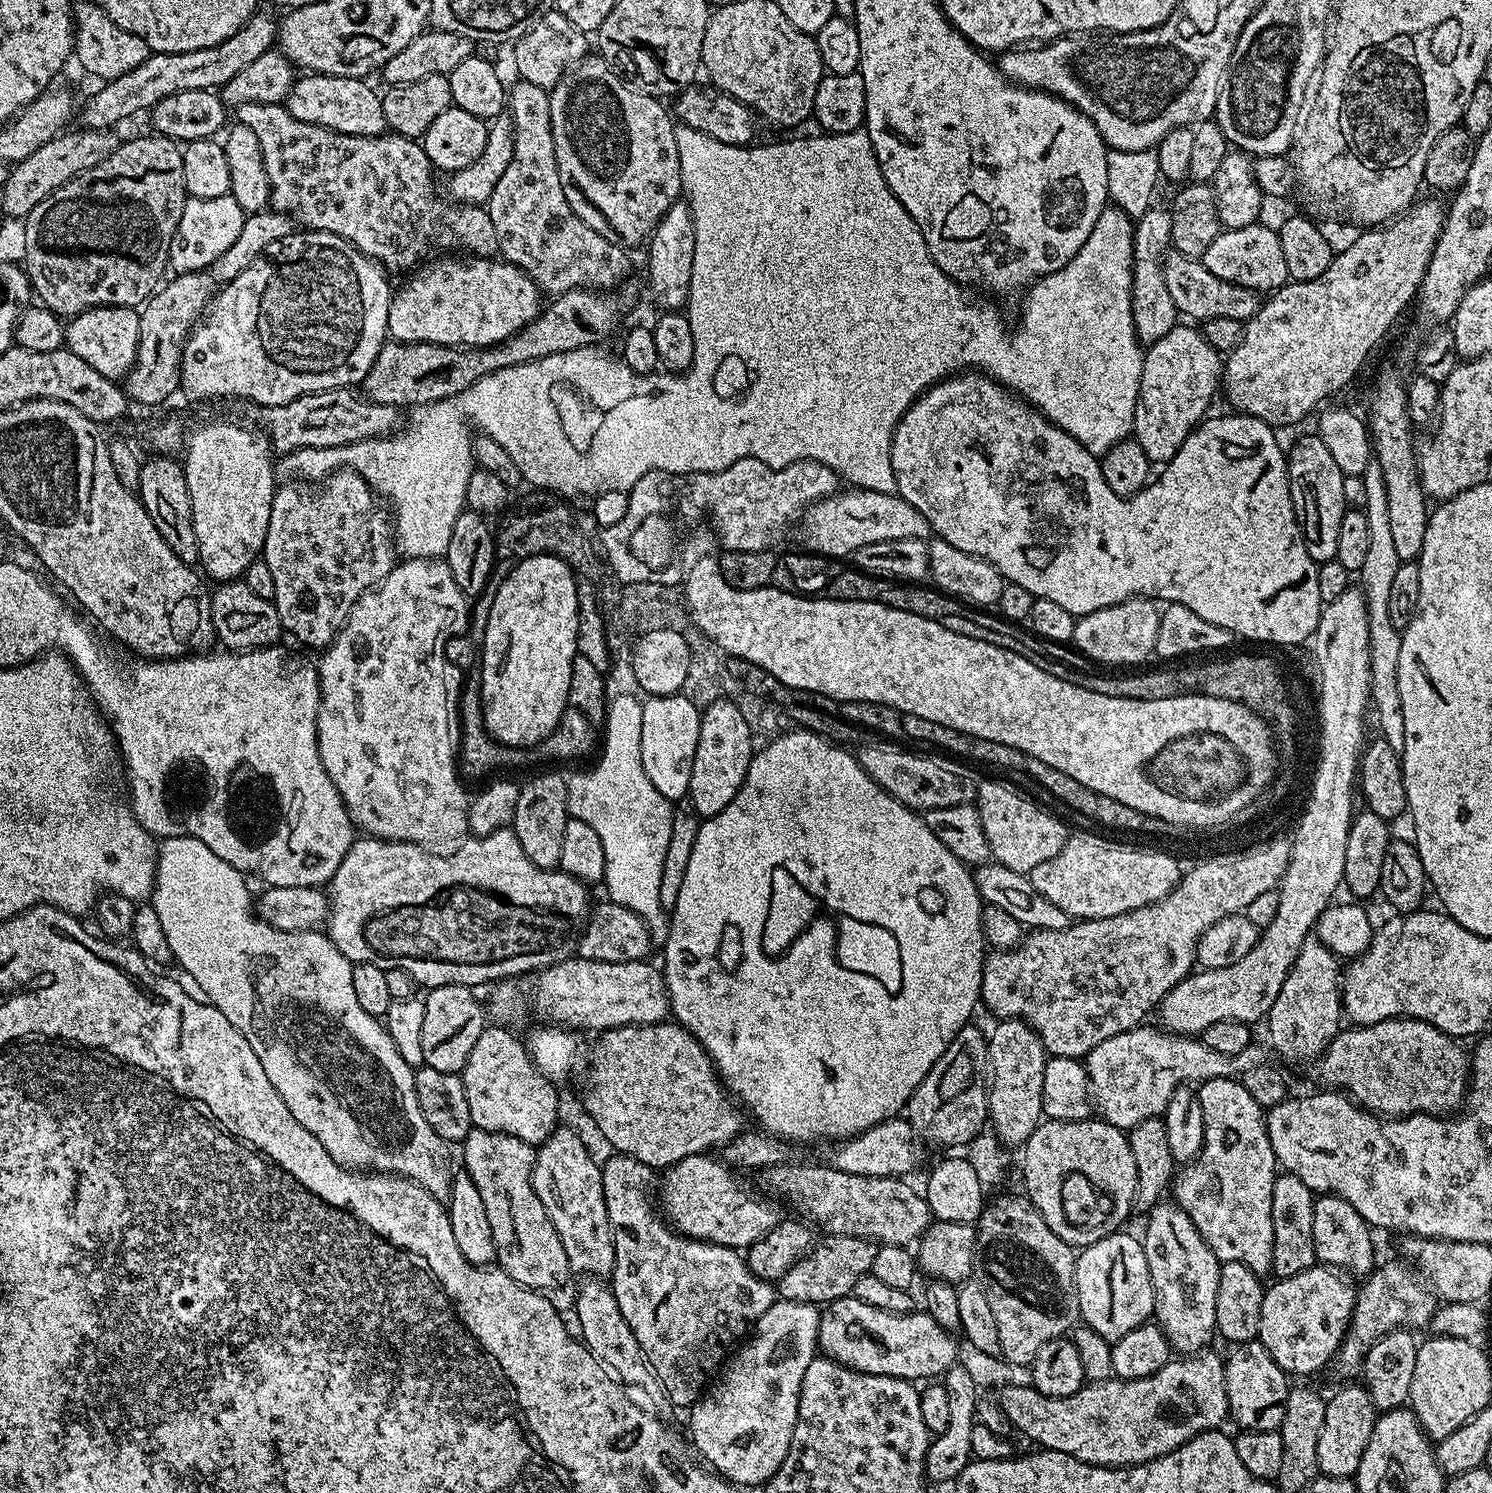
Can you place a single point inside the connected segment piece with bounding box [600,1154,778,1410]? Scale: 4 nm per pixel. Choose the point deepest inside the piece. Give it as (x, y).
(687, 1301)

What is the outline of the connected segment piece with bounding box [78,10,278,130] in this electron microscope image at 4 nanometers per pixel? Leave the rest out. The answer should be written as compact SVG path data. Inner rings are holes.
M257 10L247 24L242 25L239 30L230 38L226 38L220 44L215 44L202 50L186 50L185 52L152 52L142 66L134 66L130 74L122 74L122 78L114 78L107 81L100 89L89 98L78 112L78 120L84 128L99 128L101 130L115 129L115 124L120 124L123 120L128 120L131 116L136 116L139 112L147 113L155 104L162 102L162 98L170 98L170 94L178 94L182 90L219 90L224 87L234 74L242 74L245 66L250 66L250 62L258 62L262 54L266 54L277 41L278 20L270 13Z

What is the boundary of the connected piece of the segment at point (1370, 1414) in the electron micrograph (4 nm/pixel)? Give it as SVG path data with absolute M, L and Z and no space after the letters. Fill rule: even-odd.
M1348 1382L1326 1400L1326 1419L1322 1421L1322 1434L1318 1434L1318 1466L1325 1476L1355 1477L1358 1462L1370 1442L1370 1434L1376 1425L1378 1409L1370 1398L1368 1389L1356 1382Z

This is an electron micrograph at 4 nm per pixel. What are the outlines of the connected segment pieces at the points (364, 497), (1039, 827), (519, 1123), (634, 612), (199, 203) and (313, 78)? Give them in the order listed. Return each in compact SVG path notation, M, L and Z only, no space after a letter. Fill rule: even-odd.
M337 470L323 481L321 488L311 488L308 482L292 482L296 484L281 483L274 494L274 502L270 506L270 526L266 530L266 542L262 558L266 566L270 566L270 574L274 577L274 603L278 610L280 627L285 633L288 632L305 649L317 648L323 650L332 643L332 639L340 633L340 628L346 622L350 610L358 602L358 598L369 588L375 588L390 570L395 568L398 563L398 553L396 551L396 542L394 539L394 520L390 515L389 509L382 503L381 497L372 491L372 487L359 476L358 473L351 470Z
M980 780L976 785L974 801L982 830L990 842L992 860L1015 872L1035 873L1042 862L1050 862L1070 843L1068 828L1060 820L1055 820L1044 808L1039 808L1032 800L1027 800L1020 792L1015 792L1000 780Z
M488 1026L474 1042L474 1050L470 1050L470 1058L463 1070L466 1086L466 1102L470 1102L470 1118L473 1125L482 1130L510 1134L514 1138L522 1138L522 1142L533 1146L544 1143L546 1138L558 1126L556 1120L560 1116L560 1096L556 1093L557 1085L549 1080L528 1053L525 1041L515 1036L515 1031L504 1026Z
M634 582L623 585L620 591L622 591L618 600L620 616L626 622L633 621L639 633L664 629L684 633L690 646L690 665L680 691L684 698L703 710L718 699L734 697L742 718L745 719L753 735L770 736L781 729L781 709L777 705L764 698L755 697L754 694L739 691L734 678L728 673L726 653L691 623L691 616L684 605L683 591L677 585Z
M231 194L222 198L188 198L185 199L182 218L178 222L178 230L174 230L174 238L170 242L168 263L173 273L203 272L211 269L212 264L234 246L238 234L242 234L242 226L246 213L238 202L234 202Z
M301 75L292 84L286 107L298 122L310 122L342 134L379 136L386 128L378 92L354 76Z

